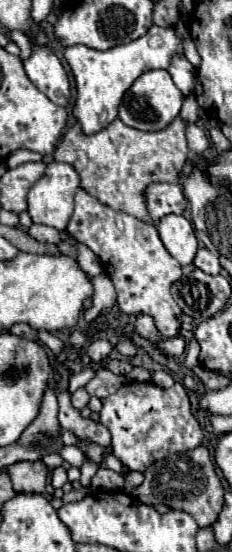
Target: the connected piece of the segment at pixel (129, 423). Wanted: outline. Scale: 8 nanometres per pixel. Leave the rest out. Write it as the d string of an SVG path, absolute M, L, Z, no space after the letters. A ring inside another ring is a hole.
M125 383L101 403L101 425L111 431L113 455L119 457L127 471L145 471L169 453L195 449L203 441L201 427L191 413L189 397L181 383L171 389L161 389L155 383Z

